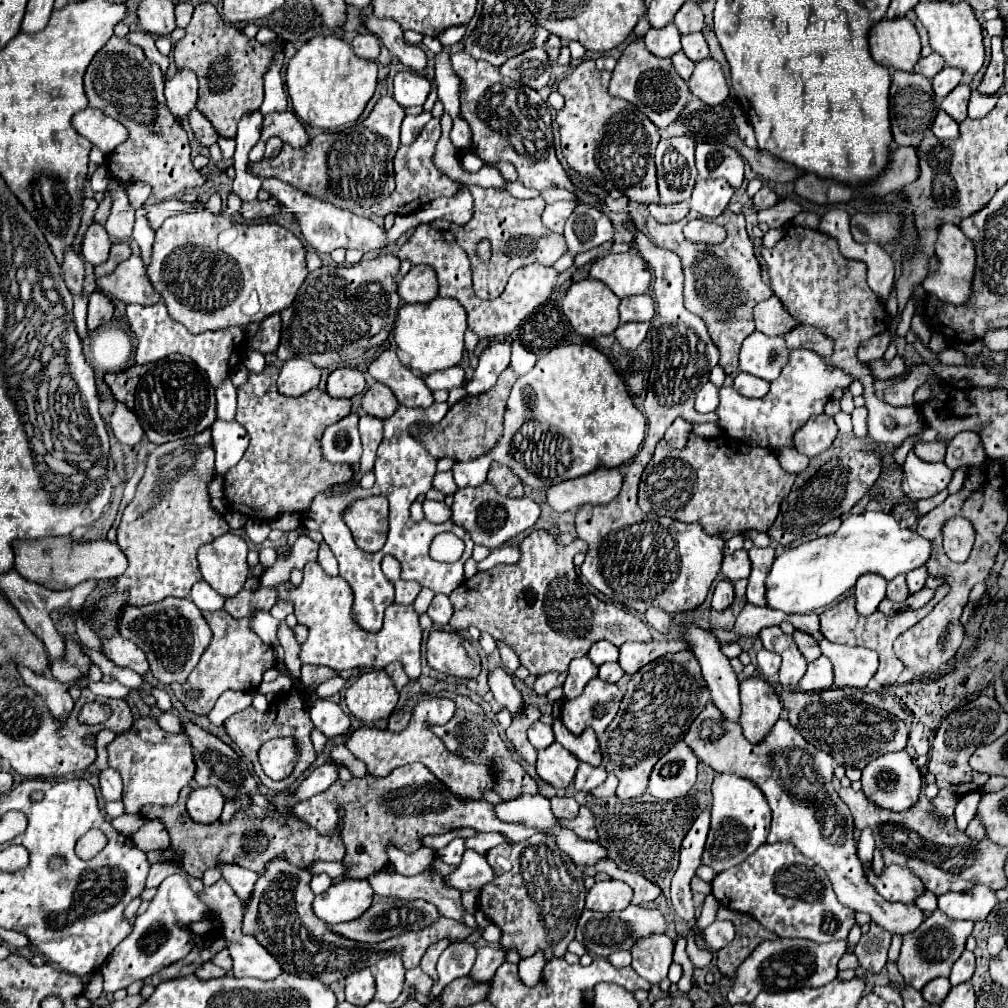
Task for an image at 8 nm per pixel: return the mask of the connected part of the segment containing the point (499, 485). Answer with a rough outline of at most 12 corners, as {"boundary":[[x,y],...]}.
{"boundary":[[493,464],[487,480],[501,496],[521,498],[521,480],[507,466]]}

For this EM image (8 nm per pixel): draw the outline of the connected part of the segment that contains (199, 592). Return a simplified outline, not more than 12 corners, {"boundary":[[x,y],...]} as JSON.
{"boundary":[[205,580],[193,586],[189,598],[203,612],[225,604]]}

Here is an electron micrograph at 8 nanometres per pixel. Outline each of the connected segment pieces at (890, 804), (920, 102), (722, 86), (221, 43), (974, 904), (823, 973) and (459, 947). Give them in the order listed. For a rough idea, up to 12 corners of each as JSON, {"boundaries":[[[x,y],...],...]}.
{"boundaries":[[[905,750],[863,770],[865,796],[877,808],[905,812],[923,776]],[[893,72],[891,130],[917,146],[939,112],[931,80]],[[715,58],[695,64],[689,90],[707,106],[729,94]],[[195,6],[177,68],[199,78],[197,110],[217,134],[261,108],[281,50]],[[987,886],[939,896],[955,920],[985,920],[995,906]],[[763,940],[737,968],[727,1002],[819,988],[845,940]],[[451,942],[437,962],[437,998],[451,980],[467,976],[475,962],[475,946]]]}

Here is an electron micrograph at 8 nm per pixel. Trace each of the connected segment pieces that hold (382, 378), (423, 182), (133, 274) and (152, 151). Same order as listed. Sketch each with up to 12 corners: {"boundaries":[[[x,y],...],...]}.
{"boundaries":[[[393,350],[367,372],[389,386],[403,406],[435,402],[425,380],[403,366]],[[431,118],[395,156],[397,186],[371,208],[377,216],[411,214],[459,182],[441,174],[433,152],[441,136]],[[139,256],[97,286],[125,304],[155,304],[159,294]],[[109,38],[85,72],[89,106],[129,130],[111,176],[157,200],[201,186],[159,66]]]}

